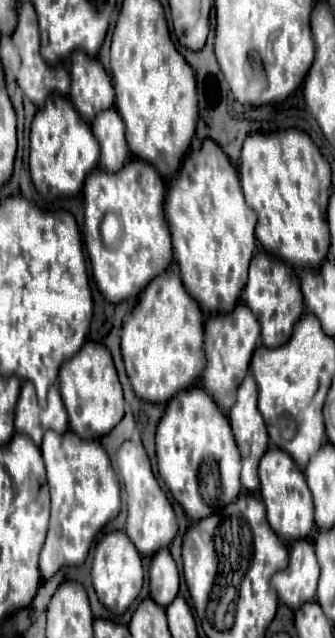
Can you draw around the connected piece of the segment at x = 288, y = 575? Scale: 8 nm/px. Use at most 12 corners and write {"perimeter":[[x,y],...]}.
{"perimeter":[[293,542],[289,566],[271,588],[291,610],[315,600],[319,564],[313,544]]}

